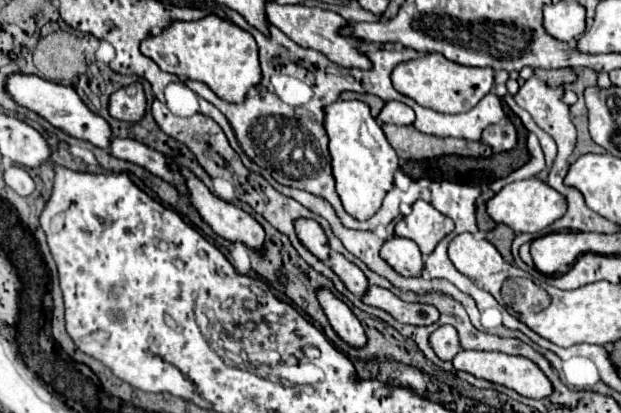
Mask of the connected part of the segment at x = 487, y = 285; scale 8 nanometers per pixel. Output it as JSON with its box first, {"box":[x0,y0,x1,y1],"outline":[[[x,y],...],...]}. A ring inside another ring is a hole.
{"box":[448,234,524,304],"outline":[[[458,234],[448,246],[448,258],[454,268],[468,276],[478,288],[492,294],[500,304],[500,286],[508,276],[524,276],[522,270],[504,262],[500,252],[484,238],[474,234]]]}

